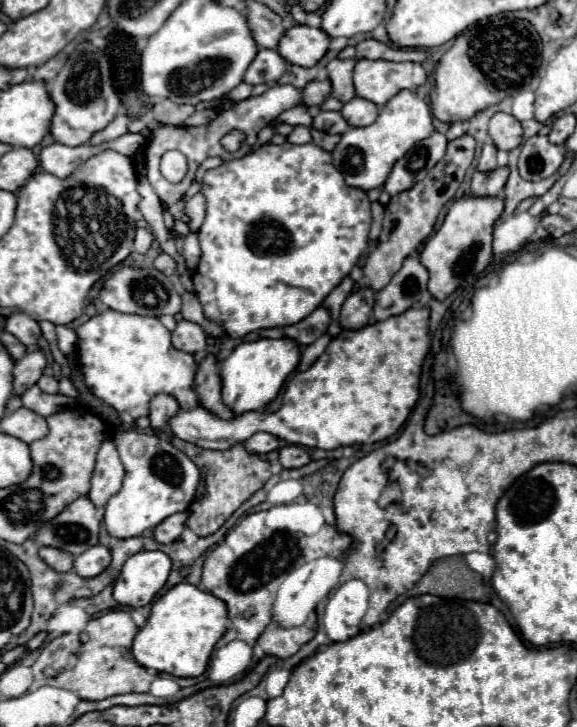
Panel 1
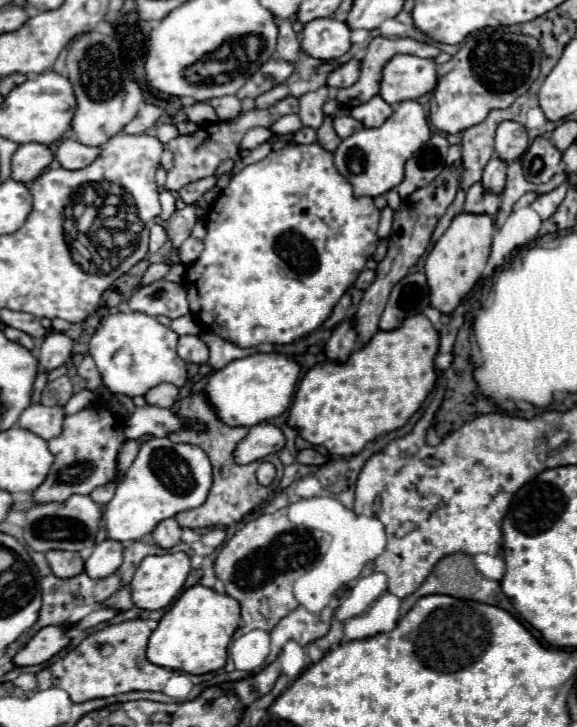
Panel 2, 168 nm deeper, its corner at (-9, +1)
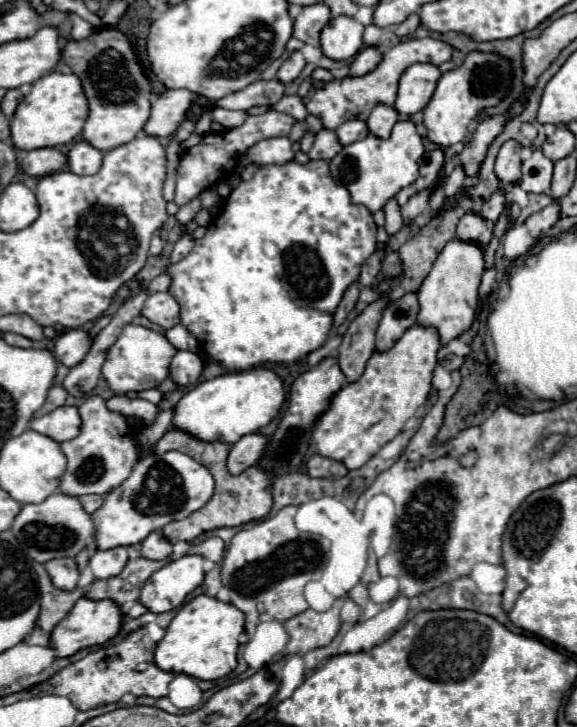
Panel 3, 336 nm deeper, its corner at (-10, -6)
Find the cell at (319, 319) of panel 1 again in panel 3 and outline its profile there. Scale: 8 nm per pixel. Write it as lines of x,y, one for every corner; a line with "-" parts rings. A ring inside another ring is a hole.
354,282
354,284
346,290
346,294
344,294
344,298
342,298
342,302
340,302
340,306
338,306
336,314
334,314
334,326
340,326
340,324
346,320
348,312
354,308
354,304
356,304
356,300
358,300
358,292
360,292
360,284
358,284
358,282

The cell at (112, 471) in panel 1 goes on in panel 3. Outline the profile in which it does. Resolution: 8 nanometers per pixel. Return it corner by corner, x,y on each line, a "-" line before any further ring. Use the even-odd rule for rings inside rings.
90,494
90,496
80,496
78,500
80,500
82,508
84,508
88,514
92,514
94,510
98,510
98,506
102,506
102,496
96,496
96,494

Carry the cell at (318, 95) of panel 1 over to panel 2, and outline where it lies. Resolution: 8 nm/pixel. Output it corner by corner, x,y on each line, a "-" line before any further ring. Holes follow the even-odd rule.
349,61
341,67
337,67
333,73
329,73
327,77
327,87
329,89
341,89
341,87
351,87
357,81
357,63
359,61

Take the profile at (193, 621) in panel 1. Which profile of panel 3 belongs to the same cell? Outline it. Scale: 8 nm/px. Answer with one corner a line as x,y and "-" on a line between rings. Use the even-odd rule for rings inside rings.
200,594
186,602
166,628
166,636
156,646
154,662
160,670
172,674
188,674
200,680
218,680
230,674
238,660
240,634
244,632
244,614
216,598

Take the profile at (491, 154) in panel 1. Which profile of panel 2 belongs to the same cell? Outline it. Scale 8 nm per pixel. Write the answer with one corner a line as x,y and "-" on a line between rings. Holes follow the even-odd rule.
493,155
483,171
483,187
487,191
493,191
493,193
501,193
503,187
505,187
505,177
507,177
507,163
503,159
499,159
497,155

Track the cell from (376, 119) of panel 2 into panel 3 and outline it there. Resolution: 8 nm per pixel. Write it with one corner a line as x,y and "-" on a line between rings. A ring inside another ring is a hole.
378,104
370,118
368,118
368,128
370,128
370,134
378,136
378,138
390,138
390,132
394,128
394,124
400,120
400,114
392,108
392,106
386,106
386,104

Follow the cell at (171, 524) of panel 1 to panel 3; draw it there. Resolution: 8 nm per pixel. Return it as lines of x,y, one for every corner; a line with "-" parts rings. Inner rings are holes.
156,530
154,534
150,534
148,538
142,540
142,550
140,556
148,558
148,560
164,560
172,554
172,544

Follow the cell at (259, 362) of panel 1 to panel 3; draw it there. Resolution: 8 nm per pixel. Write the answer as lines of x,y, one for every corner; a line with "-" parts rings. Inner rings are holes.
252,368
246,372
228,372
212,380
200,382
186,392
172,408
170,428
190,434
200,442
234,444
242,436
252,434
272,422
284,404
282,380
268,368

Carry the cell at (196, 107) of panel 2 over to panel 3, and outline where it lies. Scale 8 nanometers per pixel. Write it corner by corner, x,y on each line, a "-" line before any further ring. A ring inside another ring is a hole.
214,108
212,110
212,118
216,122
220,122
224,128
238,128
244,124
244,120
248,118
248,112
244,110
226,110
226,108

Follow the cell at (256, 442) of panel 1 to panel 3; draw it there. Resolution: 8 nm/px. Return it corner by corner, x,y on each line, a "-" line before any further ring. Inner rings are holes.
260,434
242,436
236,444
232,444
228,454
228,472
240,474
246,468
258,462
258,454
262,454
262,446
266,446
266,438

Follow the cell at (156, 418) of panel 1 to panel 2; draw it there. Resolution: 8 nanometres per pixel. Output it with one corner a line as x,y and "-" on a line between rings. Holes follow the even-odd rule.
161,383
157,387
153,387
153,391
149,391
149,395
145,395
149,405
155,407
173,407
175,401
179,399
179,387
171,385
171,383

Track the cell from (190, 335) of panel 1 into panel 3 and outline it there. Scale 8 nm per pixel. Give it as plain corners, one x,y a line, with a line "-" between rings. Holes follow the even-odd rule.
188,350
176,352
176,356
170,362
170,378
178,386
192,386
200,378
202,370
204,370
204,364
200,356

